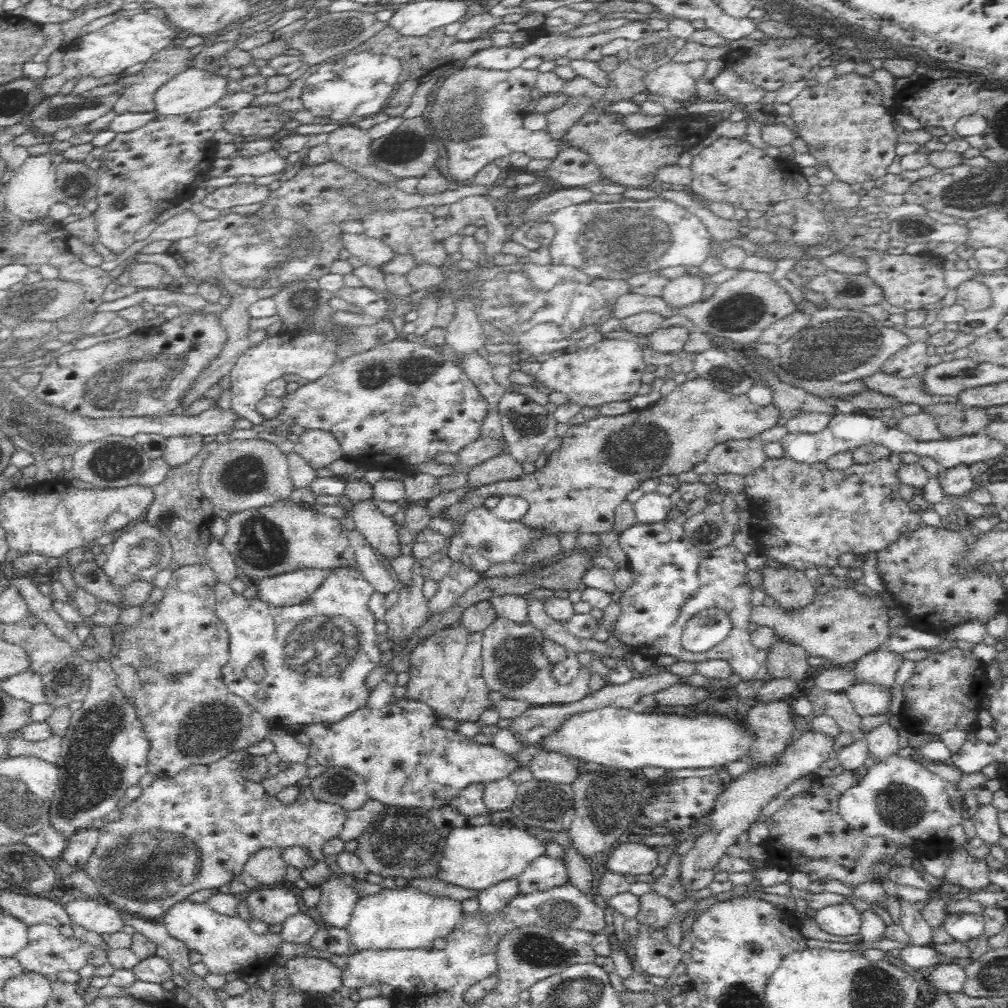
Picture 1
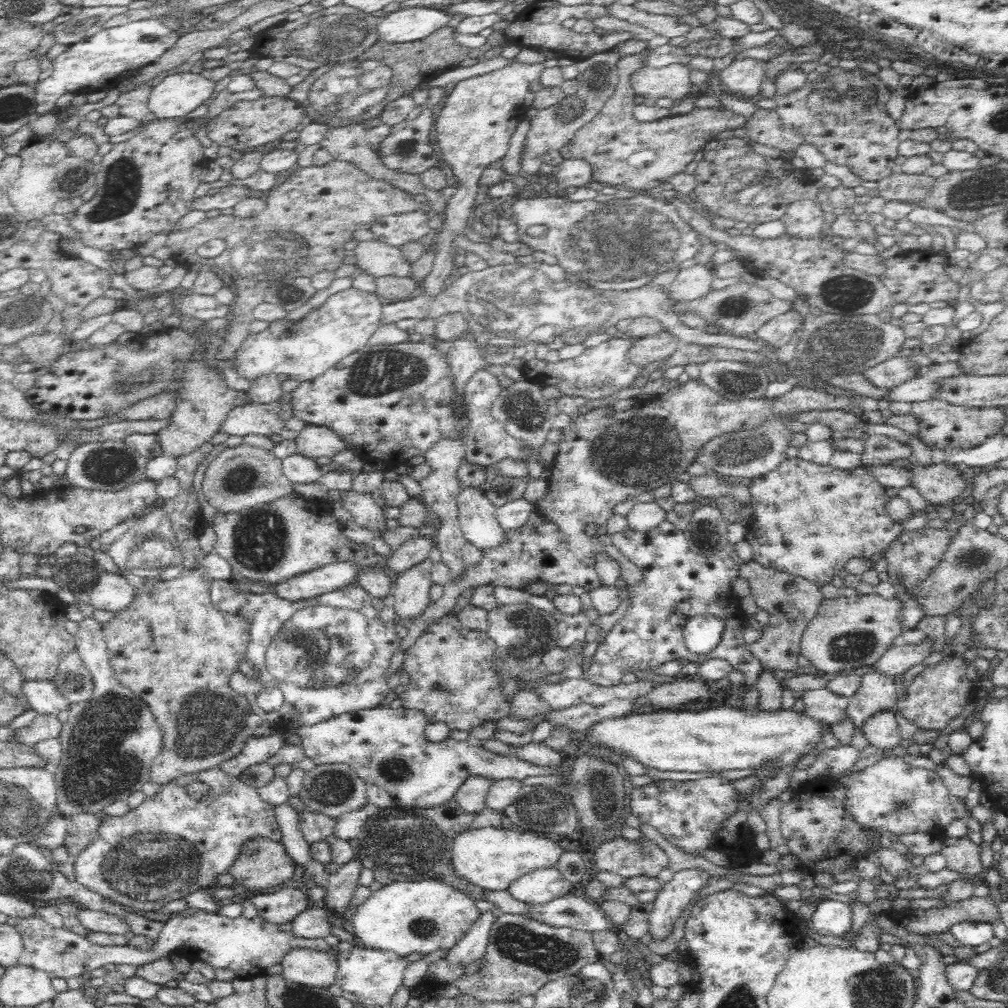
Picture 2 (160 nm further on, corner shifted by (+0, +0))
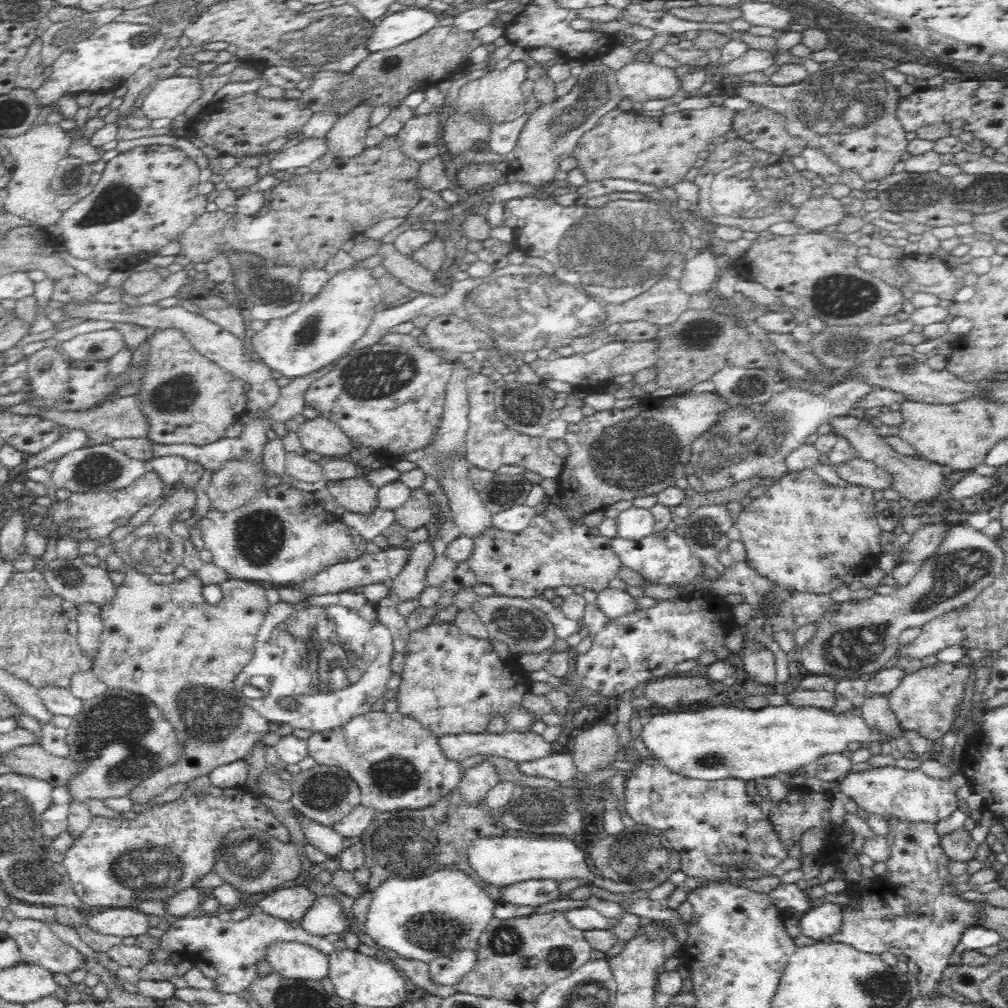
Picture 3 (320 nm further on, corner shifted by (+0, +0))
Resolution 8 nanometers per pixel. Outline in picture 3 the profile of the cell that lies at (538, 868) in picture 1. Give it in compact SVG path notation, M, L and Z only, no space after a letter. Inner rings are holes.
M528 879L500 889L501 903L537 907L561 898L555 879Z

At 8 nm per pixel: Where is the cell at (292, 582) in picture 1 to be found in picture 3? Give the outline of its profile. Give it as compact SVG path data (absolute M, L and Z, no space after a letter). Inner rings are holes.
M389 547L382 549L376 553L363 553L357 559L339 562L332 566L320 570L318 574L314 574L308 580L302 580L294 584L296 588L302 590L305 596L322 596L325 594L338 594L344 591L360 591L364 585L376 584L376 582L390 583L394 580L409 557L410 549L402 549L402 547Z

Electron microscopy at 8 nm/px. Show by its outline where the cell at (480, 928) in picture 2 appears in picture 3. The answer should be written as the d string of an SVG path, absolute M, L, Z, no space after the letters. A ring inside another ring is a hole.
M462 949L429 962L429 978L434 984L450 986L460 982L476 962L477 949Z

